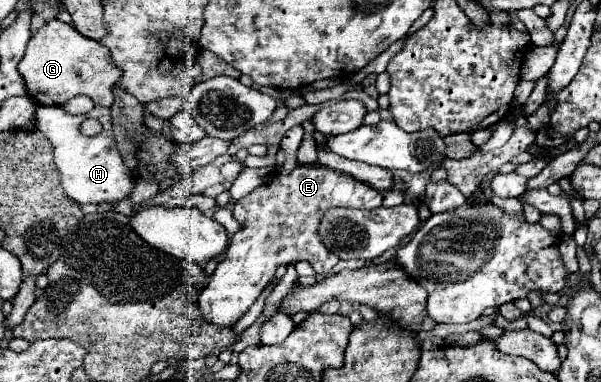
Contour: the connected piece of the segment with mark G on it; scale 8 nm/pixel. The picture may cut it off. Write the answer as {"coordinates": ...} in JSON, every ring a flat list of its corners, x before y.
{"coordinates":[[58,19,48,21,36,35,30,37,26,53,18,63,18,73,26,83,28,97,38,105,64,105,72,97,86,95,102,107,108,107,108,99,112,99,112,85,116,85,122,75,100,41,80,35,72,25]]}

